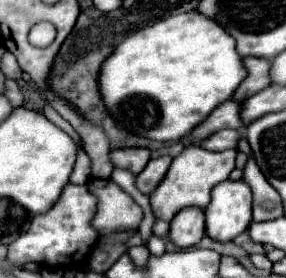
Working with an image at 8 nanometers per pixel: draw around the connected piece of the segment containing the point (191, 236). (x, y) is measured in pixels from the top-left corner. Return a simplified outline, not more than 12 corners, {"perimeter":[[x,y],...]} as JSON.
{"perimeter":[[184,207],[170,221],[170,241],[194,247],[204,237],[204,209]]}

